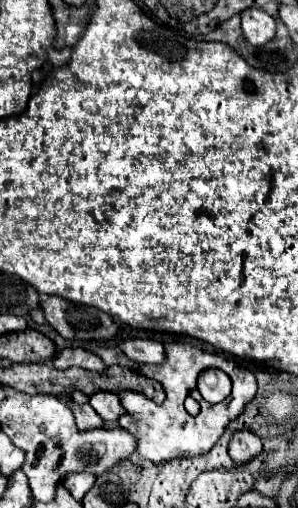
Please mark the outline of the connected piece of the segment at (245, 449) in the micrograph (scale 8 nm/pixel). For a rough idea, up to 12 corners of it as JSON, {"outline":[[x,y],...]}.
{"outline":[[247,429],[233,433],[229,455],[235,465],[257,457],[261,439]]}

